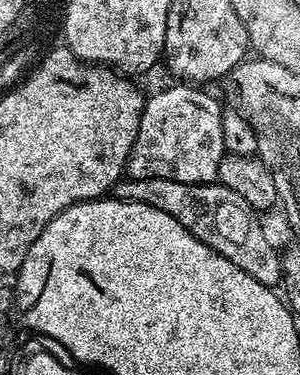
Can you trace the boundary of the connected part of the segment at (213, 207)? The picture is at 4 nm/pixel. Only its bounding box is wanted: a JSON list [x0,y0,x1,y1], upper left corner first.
[114,178,284,286]

